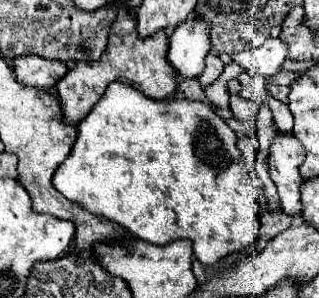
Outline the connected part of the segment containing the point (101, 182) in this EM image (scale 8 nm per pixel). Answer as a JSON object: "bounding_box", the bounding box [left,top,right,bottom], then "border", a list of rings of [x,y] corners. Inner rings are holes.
{"bounding_box":[52,82,260,264],"border":[[[114,82],[108,84],[104,96],[100,98],[100,102],[90,110],[90,114],[78,124],[78,140],[70,152],[70,156],[62,162],[62,166],[58,166],[58,170],[54,172],[52,184],[54,188],[68,200],[76,202],[78,206],[82,206],[84,210],[102,216],[110,222],[116,222],[118,226],[126,228],[128,232],[132,232],[136,238],[156,244],[156,246],[164,246],[168,242],[174,242],[178,238],[188,238],[192,240],[192,250],[194,256],[202,262],[202,264],[216,264],[222,258],[240,252],[246,246],[252,246],[258,238],[258,230],[260,230],[260,206],[258,200],[254,196],[254,192],[250,192],[248,188],[248,180],[244,178],[244,168],[242,168],[242,154],[236,146],[238,138],[236,134],[226,126],[226,122],[214,112],[214,108],[202,104],[202,102],[194,102],[194,100],[150,100],[146,98],[142,92],[138,92],[134,86],[124,84],[124,82]]]}

